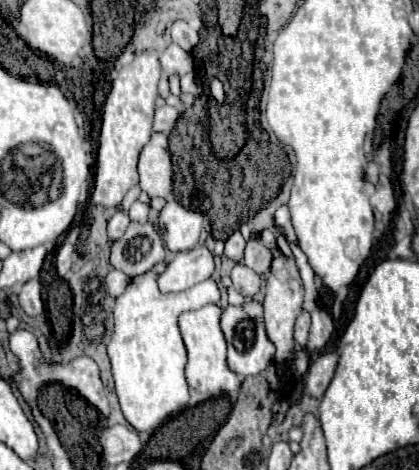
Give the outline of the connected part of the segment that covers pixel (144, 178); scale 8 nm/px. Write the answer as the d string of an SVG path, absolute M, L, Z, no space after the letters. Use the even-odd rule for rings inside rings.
M153 134L149 144L141 150L139 156L139 188L149 194L149 198L169 198L171 188L173 188L173 168L171 168L171 156L169 156L169 146L167 146L167 136L165 134Z

